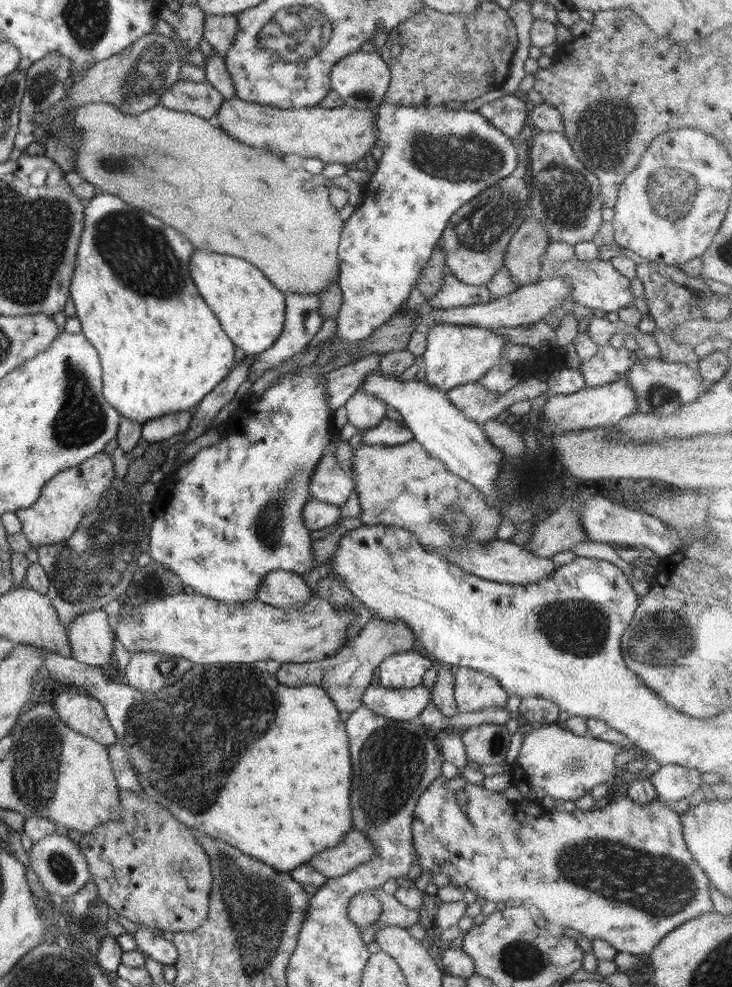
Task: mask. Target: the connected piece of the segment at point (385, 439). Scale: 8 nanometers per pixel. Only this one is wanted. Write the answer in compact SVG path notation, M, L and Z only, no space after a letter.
M382 419L376 427L364 429L362 433L362 444L374 446L376 444L384 446L396 446L411 442L410 430L399 421Z

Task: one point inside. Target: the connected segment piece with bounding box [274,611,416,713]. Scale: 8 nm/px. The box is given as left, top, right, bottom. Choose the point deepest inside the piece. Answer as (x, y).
(345, 676)

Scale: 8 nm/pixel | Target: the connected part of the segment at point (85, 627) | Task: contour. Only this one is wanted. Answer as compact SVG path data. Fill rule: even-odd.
M92 609L76 616L68 626L67 635L74 660L98 667L113 661L115 632L104 609Z

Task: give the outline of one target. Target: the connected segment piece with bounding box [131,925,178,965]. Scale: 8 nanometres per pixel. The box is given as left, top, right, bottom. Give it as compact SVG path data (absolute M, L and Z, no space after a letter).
M136 925L136 927L131 935L139 946L138 950L142 950L160 964L174 965L177 962L178 951L172 941L162 936L155 936L152 929L145 925Z

